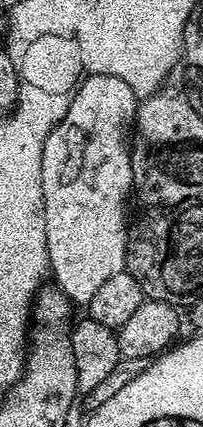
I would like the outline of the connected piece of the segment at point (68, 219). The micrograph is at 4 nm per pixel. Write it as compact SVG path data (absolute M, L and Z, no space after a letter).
M87 75L79 82L79 87L75 91L69 103L69 111L53 127L53 131L45 139L43 144L43 154L41 155L41 183L43 184L43 214L45 215L45 239L47 240L47 263L50 276L55 276L54 284L64 295L76 306L85 307L89 299L93 299L93 294L112 275L124 272L127 264L127 231L129 228L129 198L133 193L131 183L131 151L129 148L129 137L123 134L123 129L132 128L135 111L137 108L137 98L134 91L125 83L125 79L117 79L113 75Z

